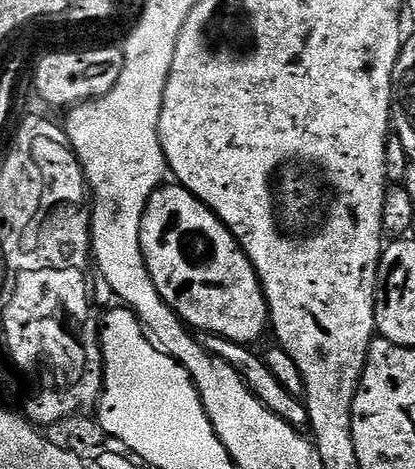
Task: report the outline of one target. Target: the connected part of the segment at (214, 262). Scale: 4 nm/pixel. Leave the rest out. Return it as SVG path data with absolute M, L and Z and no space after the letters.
M163 185L158 190L152 193L152 197L148 201L148 205L144 209L144 217L142 218L142 228L140 229L140 245L144 253L144 261L148 273L152 277L152 281L156 285L156 289L160 293L160 297L168 304L171 311L176 312L186 324L187 328L193 329L195 332L211 331L220 339L231 339L237 343L245 343L254 345L254 342L261 337L262 334L267 334L268 324L270 321L270 310L266 304L266 294L262 292L262 282L258 279L258 275L254 272L254 267L250 263L250 258L244 253L244 249L236 241L236 237L230 231L229 227L224 226L218 219L218 214L207 207L193 195L188 188L181 185Z

